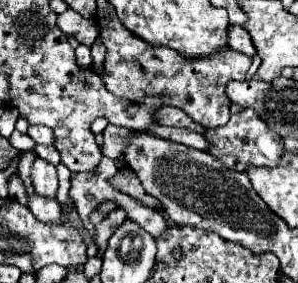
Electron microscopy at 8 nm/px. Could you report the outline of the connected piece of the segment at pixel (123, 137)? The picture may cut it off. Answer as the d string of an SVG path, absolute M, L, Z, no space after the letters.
M109 123L103 131L103 137L105 137L105 143L101 147L103 155L111 157L111 159L119 159L123 155L123 151L127 149L129 139L135 137L135 133L139 133L139 131L131 131L127 127L119 127L119 125Z

